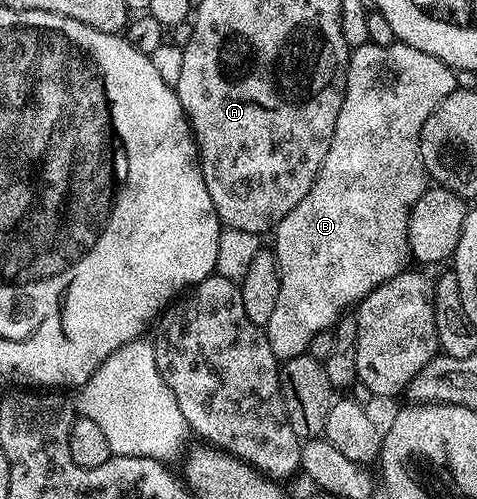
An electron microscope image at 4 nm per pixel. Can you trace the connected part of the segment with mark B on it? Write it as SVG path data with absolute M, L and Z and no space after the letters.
M371 42L361 44L359 48L350 53L350 66L346 70L346 93L344 102L340 106L340 114L336 118L336 130L332 134L332 146L328 146L328 154L320 166L320 174L316 182L312 182L312 190L288 210L277 228L273 229L274 245L272 251L278 260L278 277L280 278L280 294L276 294L276 310L272 310L272 318L264 325L264 331L268 342L272 346L272 354L279 362L291 360L293 356L303 355L309 349L312 338L321 332L329 332L334 325L347 315L355 306L362 303L364 297L376 286L388 282L396 274L400 274L407 267L406 260L411 259L410 243L408 242L408 218L415 202L424 194L428 187L426 167L422 161L422 155L418 152L418 139L424 122L430 117L431 110L440 106L448 94L452 94L456 87L455 69L450 68L444 62L432 58L432 54L424 54L424 50L416 50L412 46L395 42L390 45L376 45Z

